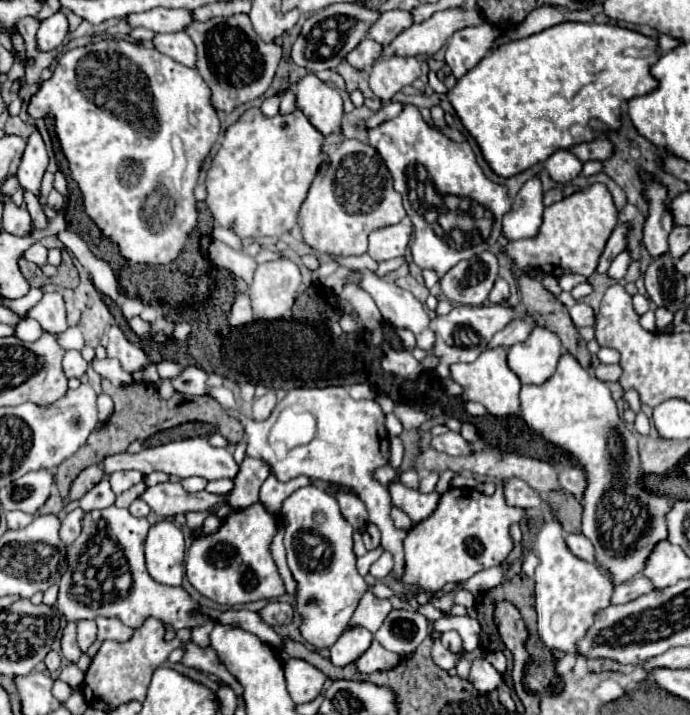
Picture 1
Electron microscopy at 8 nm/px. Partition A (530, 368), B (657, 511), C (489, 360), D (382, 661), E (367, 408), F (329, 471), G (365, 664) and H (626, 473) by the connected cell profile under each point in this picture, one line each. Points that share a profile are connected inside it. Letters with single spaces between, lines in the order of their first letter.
A
B H
C
D G
E F

